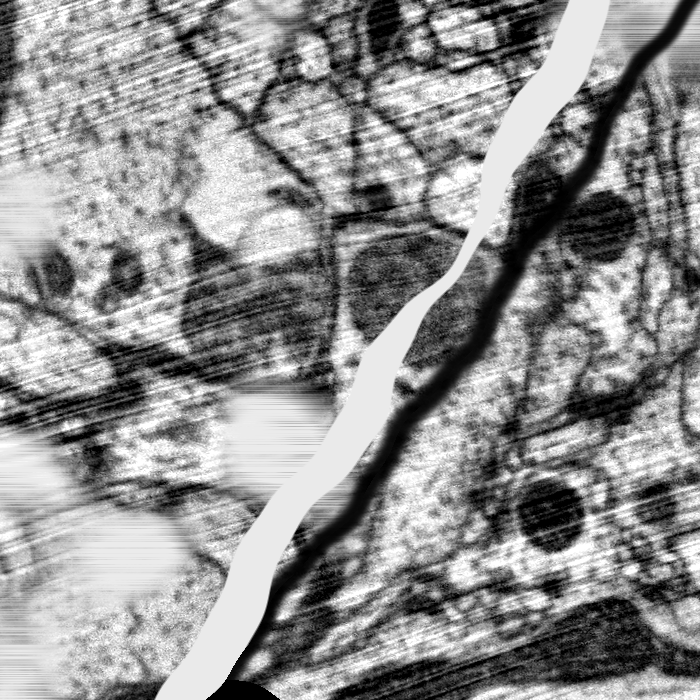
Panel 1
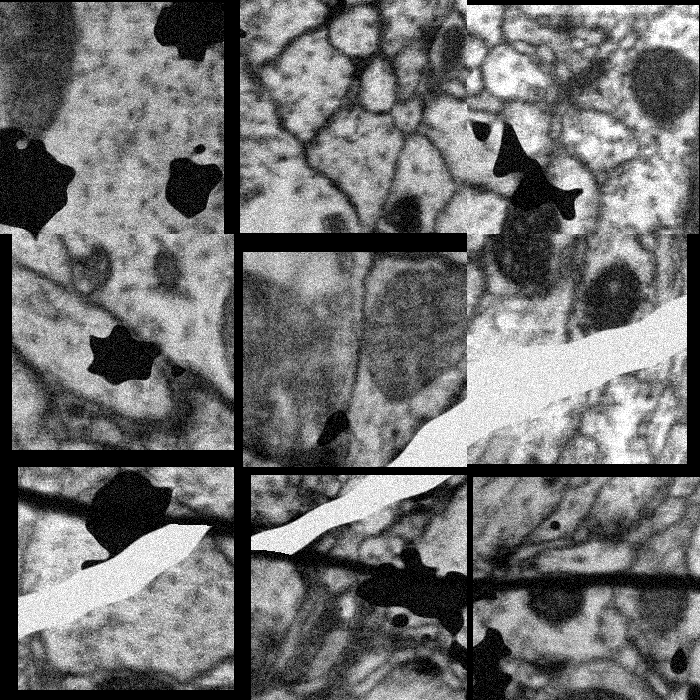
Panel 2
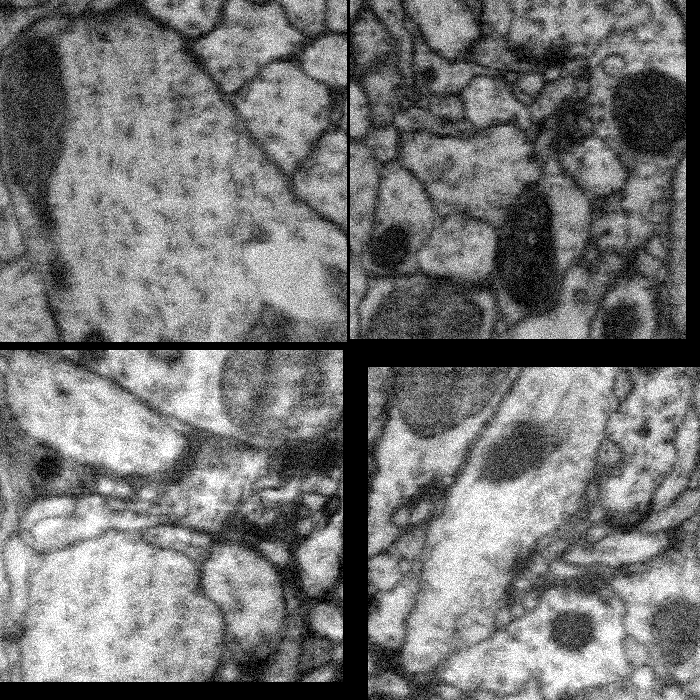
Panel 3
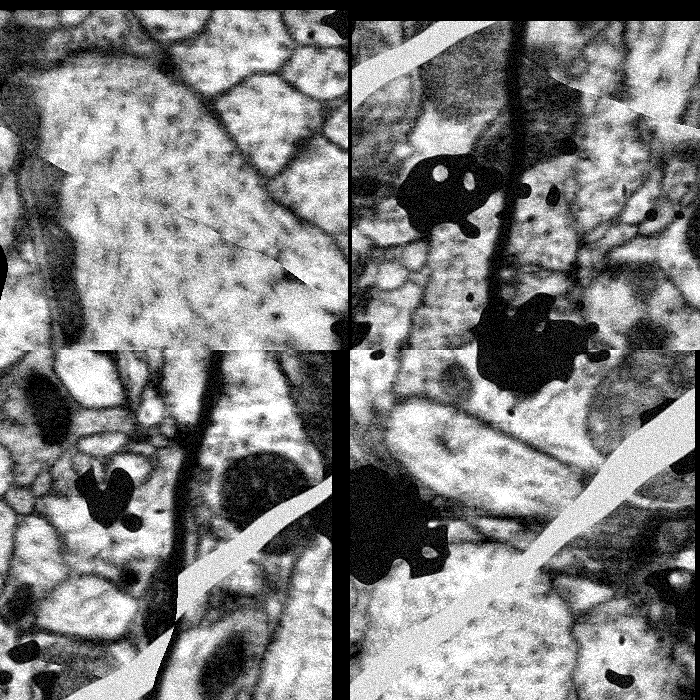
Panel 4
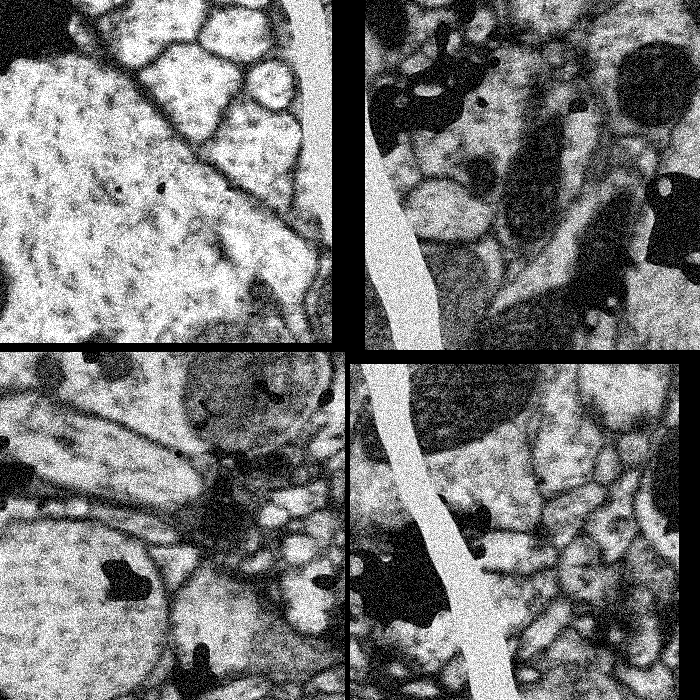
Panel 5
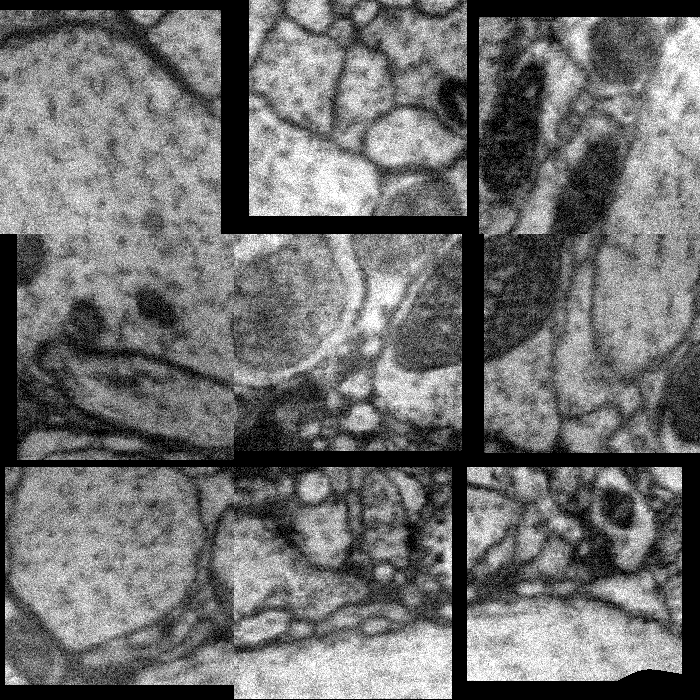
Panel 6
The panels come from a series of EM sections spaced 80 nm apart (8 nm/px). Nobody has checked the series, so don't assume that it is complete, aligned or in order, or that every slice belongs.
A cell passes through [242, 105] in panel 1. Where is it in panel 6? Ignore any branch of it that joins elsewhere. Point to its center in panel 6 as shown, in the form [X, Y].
[204, 45]

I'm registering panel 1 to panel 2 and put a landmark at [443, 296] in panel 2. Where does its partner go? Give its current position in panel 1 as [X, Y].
[436, 254]

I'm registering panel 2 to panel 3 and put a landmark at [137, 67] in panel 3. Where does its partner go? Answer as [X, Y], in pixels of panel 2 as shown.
[146, 34]

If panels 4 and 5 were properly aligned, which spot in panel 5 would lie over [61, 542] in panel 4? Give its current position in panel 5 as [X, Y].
[414, 152]

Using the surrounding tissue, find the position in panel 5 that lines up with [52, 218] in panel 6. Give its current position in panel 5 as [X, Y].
[44, 252]

